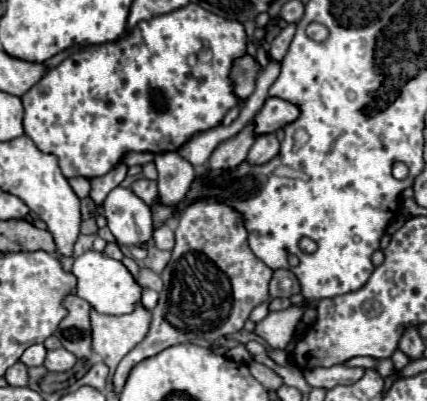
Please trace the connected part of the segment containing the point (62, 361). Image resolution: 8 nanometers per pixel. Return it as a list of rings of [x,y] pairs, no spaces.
[[[57,348],[57,350],[47,352],[45,368],[49,372],[67,372],[75,366],[75,362],[77,362],[77,358],[71,352],[67,352],[65,348]]]

